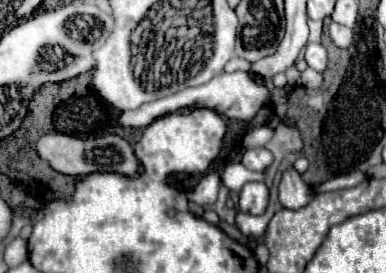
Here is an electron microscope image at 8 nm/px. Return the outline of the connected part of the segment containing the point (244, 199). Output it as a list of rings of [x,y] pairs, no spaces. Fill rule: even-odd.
[[[246,183],[240,191],[238,209],[250,215],[262,215],[268,207],[268,187],[266,183]]]

